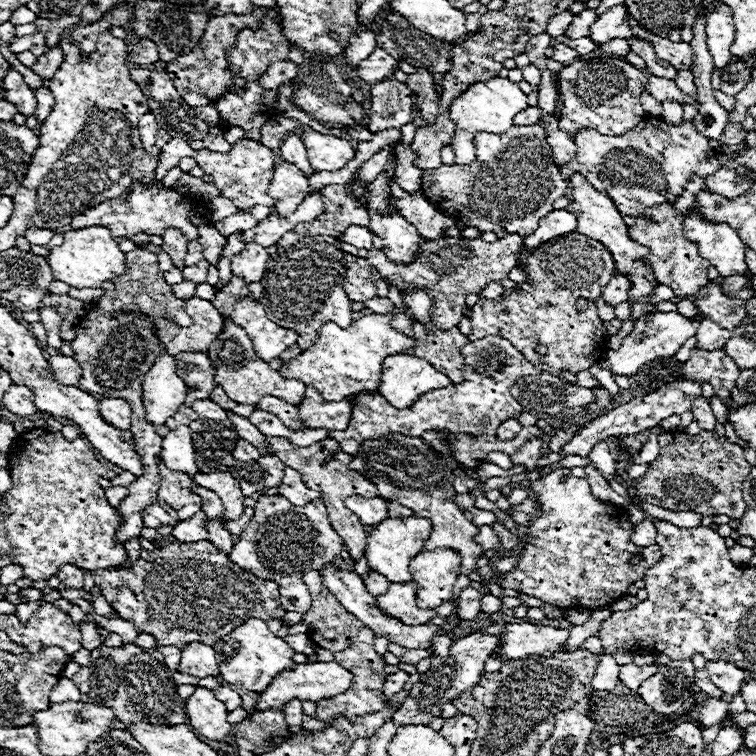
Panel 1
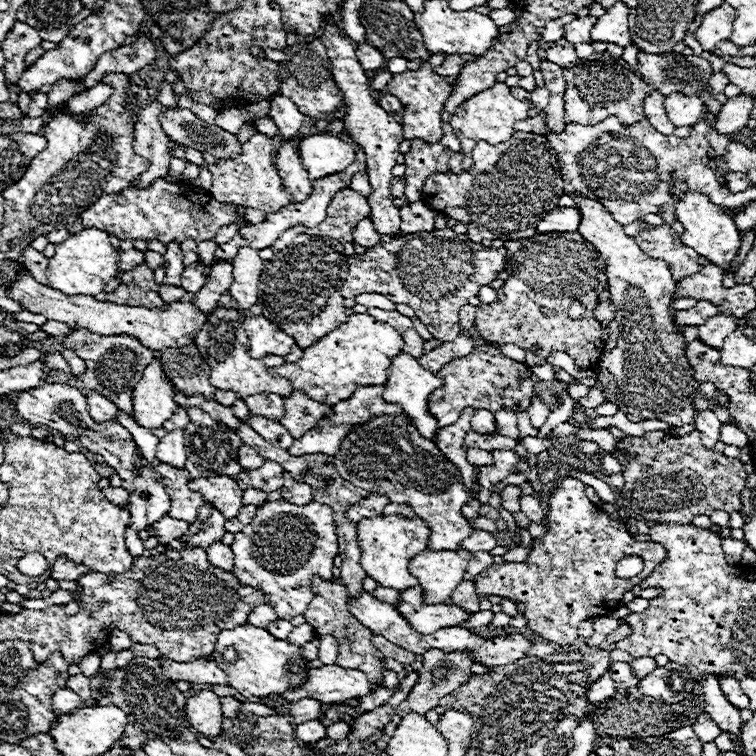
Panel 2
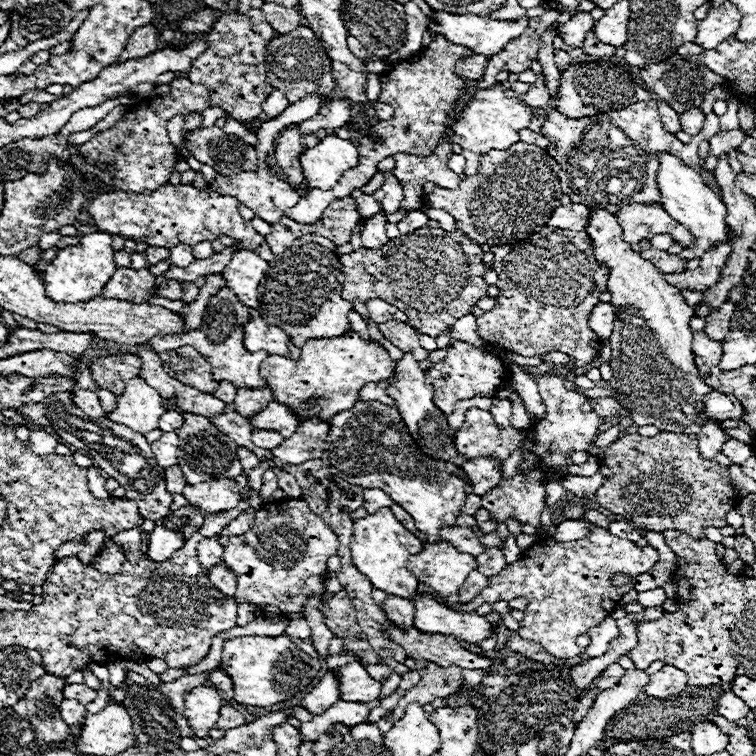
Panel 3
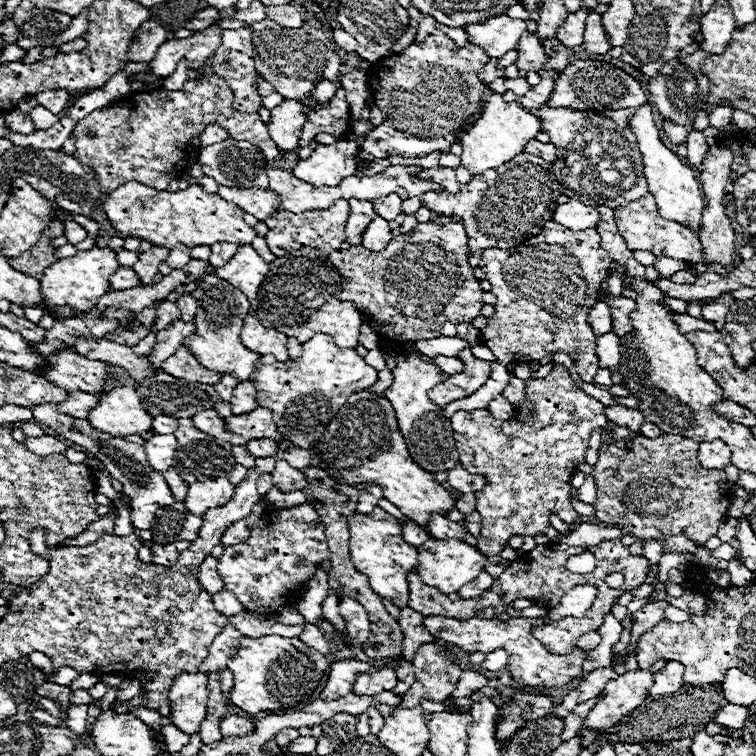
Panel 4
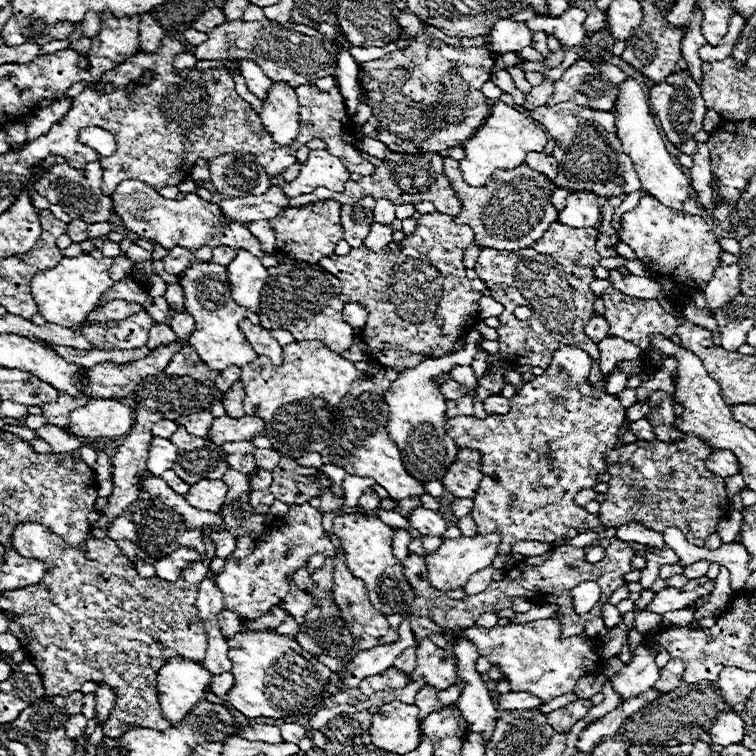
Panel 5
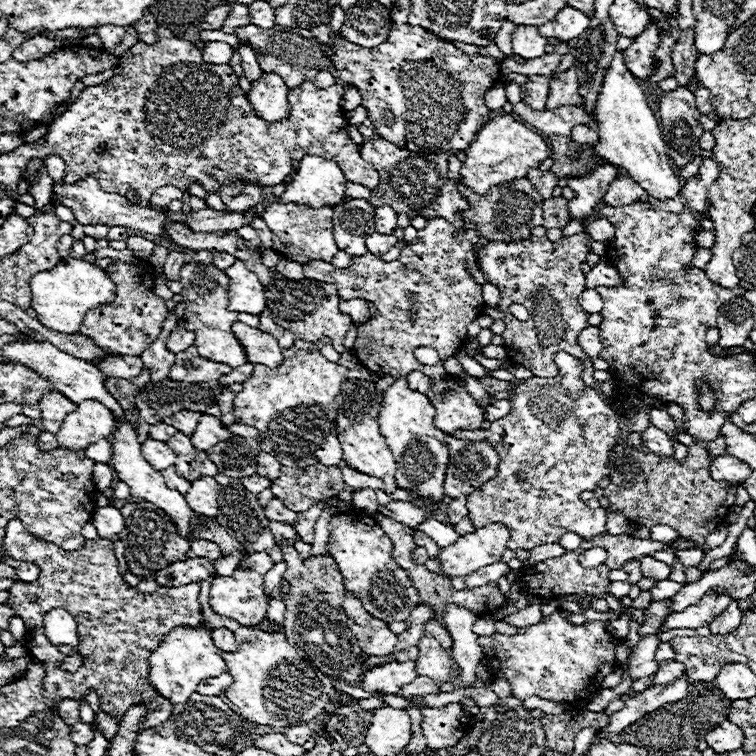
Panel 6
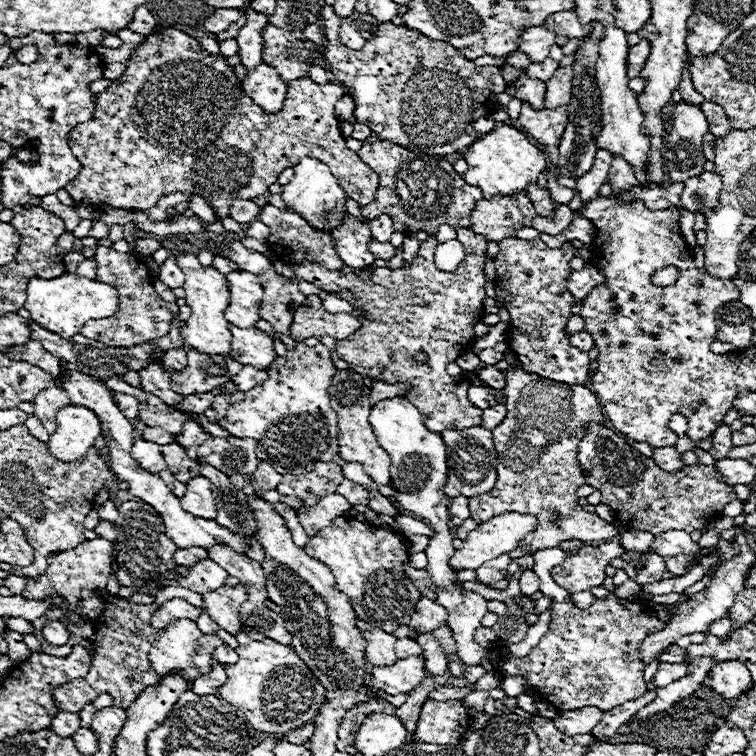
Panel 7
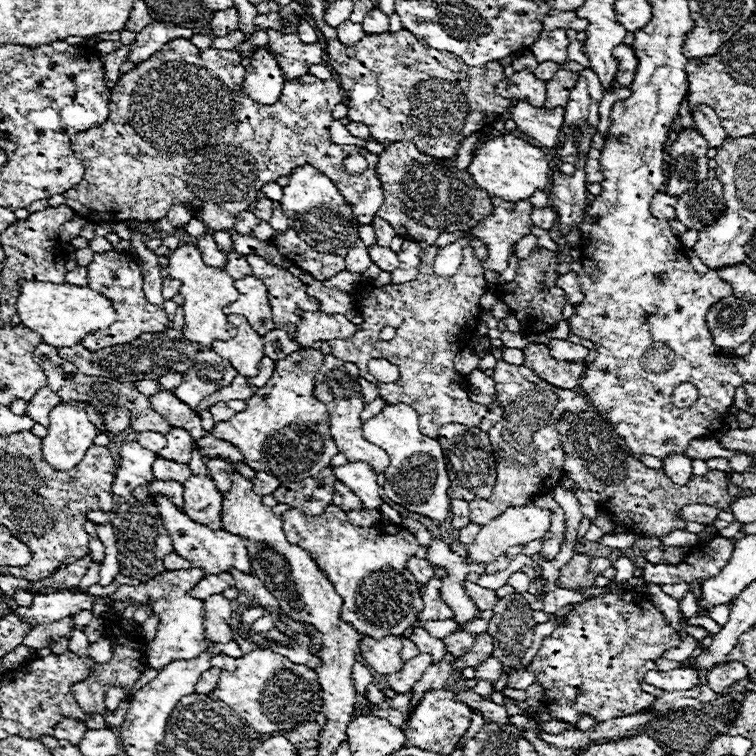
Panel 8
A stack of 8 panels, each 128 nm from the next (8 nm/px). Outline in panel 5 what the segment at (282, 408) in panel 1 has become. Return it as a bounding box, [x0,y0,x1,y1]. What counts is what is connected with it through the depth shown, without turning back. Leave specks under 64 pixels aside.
[222,380,244,418]

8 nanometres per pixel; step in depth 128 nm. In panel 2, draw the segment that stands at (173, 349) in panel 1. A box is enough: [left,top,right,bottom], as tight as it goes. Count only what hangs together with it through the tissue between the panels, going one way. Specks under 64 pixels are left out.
[10,274,208,350]

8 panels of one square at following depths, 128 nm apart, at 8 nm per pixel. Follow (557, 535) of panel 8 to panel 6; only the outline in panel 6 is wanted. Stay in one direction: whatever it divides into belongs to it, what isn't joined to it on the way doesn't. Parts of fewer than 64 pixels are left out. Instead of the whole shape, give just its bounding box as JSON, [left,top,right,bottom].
[478,610,618,702]

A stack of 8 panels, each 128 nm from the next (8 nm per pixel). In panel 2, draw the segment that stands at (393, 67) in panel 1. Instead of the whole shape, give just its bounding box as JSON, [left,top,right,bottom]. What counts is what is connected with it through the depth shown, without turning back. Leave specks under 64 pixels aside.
[356,46,386,74]

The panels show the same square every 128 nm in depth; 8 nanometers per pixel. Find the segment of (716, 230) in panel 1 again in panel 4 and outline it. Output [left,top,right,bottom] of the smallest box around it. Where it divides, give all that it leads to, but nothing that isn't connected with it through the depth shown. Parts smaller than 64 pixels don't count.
[630,104,706,279]

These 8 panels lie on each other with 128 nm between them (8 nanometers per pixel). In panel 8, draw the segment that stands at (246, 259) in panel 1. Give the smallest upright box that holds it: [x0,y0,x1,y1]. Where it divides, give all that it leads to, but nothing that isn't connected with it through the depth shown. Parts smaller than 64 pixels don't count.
[224,276,274,336]

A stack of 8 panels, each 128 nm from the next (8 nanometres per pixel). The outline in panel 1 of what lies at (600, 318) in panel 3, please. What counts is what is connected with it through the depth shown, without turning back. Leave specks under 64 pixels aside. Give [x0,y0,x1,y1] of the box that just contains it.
[602,276,632,306]

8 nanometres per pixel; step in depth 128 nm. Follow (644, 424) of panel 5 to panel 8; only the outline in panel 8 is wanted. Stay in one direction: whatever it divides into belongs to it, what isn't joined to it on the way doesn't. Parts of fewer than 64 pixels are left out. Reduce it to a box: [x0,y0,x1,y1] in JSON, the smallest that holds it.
[662,454,692,484]

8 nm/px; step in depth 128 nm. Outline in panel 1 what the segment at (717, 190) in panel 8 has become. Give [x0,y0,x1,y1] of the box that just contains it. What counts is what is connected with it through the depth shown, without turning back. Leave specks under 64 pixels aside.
[644,76,694,104]

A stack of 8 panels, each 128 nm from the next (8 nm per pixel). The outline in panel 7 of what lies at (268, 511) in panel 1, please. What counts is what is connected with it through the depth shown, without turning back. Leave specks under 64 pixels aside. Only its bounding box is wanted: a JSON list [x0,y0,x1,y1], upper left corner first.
[202,492,352,634]

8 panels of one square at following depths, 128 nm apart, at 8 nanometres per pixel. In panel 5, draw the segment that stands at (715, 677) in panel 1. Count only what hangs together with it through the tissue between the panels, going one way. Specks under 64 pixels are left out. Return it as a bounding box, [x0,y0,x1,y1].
[710,710,744,746]

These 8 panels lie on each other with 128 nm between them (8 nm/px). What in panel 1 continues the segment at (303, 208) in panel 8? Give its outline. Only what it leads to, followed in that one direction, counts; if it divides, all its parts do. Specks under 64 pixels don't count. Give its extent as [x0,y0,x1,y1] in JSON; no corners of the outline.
[302,128,354,172]

